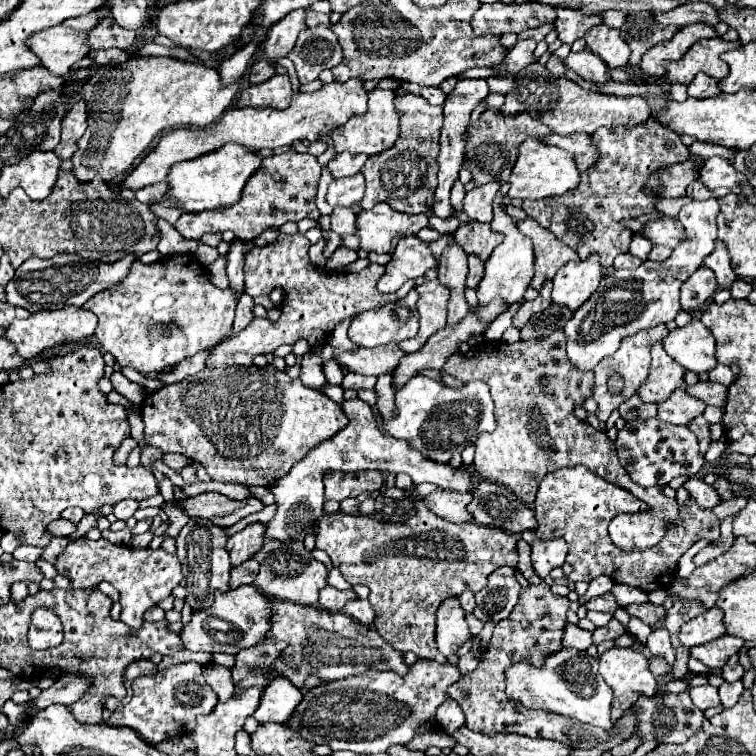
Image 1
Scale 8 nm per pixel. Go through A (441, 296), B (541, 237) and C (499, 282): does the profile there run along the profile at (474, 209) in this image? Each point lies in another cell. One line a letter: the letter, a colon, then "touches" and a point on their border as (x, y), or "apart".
A: apart
B: apart
C: touches (492, 203)

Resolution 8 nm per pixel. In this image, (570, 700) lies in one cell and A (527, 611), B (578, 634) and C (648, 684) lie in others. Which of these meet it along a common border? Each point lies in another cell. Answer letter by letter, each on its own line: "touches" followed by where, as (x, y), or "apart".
A: touches (541, 708)
B: touches (574, 647)
C: touches (609, 687)

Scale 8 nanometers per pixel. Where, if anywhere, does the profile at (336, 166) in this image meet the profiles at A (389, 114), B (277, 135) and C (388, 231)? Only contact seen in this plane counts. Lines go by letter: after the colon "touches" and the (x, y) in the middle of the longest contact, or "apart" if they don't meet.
A: touches (353, 153)
B: apart
C: apart

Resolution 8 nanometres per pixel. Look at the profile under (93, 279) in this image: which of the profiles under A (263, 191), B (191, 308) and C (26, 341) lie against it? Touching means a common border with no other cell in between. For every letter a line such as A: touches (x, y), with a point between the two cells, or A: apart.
A: apart
B: touches (112, 285)
C: touches (57, 309)

